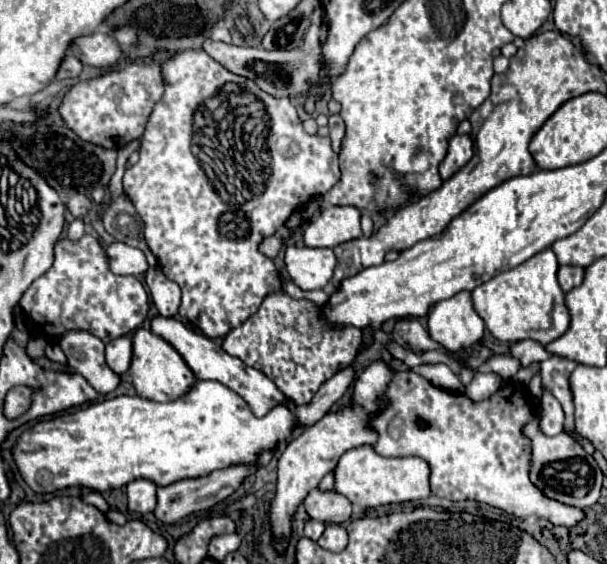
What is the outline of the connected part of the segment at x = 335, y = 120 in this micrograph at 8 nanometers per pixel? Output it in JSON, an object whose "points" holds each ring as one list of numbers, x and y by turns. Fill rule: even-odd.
{"points":[[330,115,328,129,330,129,330,139,332,139,332,149,334,149,334,153,340,153,342,139,344,139,344,135,346,135,344,119,342,119,340,115]]}

